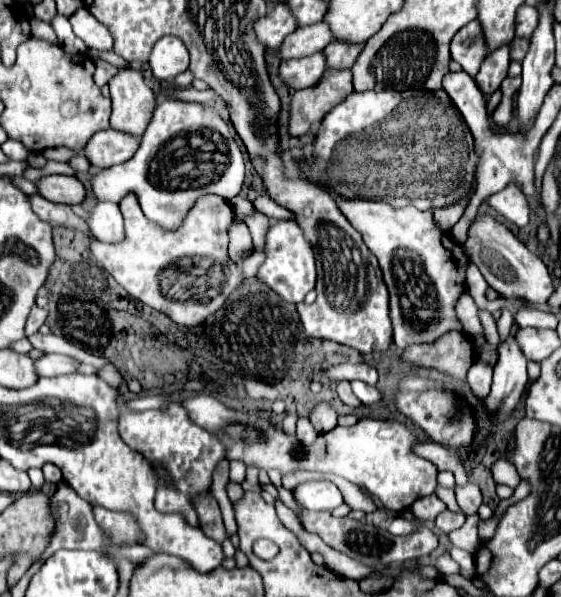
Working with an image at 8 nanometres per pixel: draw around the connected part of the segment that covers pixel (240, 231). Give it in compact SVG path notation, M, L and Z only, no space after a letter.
M233 219L231 227L229 227L229 257L235 263L241 263L245 257L251 255L251 235L247 225L241 219Z

